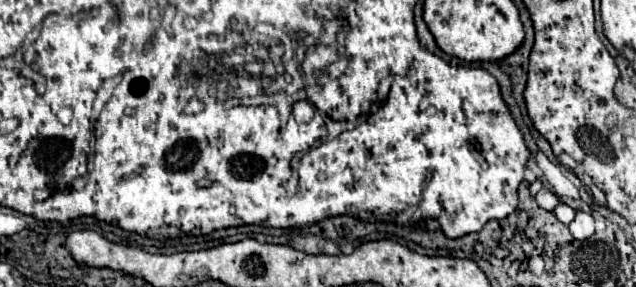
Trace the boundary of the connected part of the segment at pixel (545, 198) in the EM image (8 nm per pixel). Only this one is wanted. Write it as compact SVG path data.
M542 189L534 199L536 199L536 203L538 203L542 209L546 209L546 211L554 211L554 207L560 203L558 197L556 197L554 193L546 191L546 189Z

